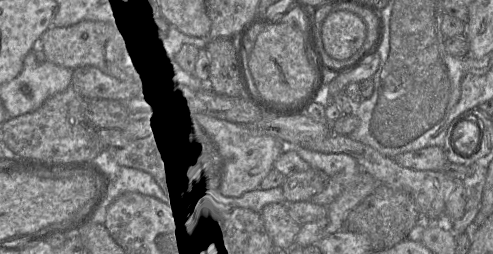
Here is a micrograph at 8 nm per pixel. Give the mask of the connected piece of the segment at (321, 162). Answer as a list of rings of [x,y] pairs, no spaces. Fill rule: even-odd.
[[[304,146],[293,148],[311,168],[324,172],[328,177],[343,171],[345,168],[359,168],[355,158],[345,153],[322,153]]]

